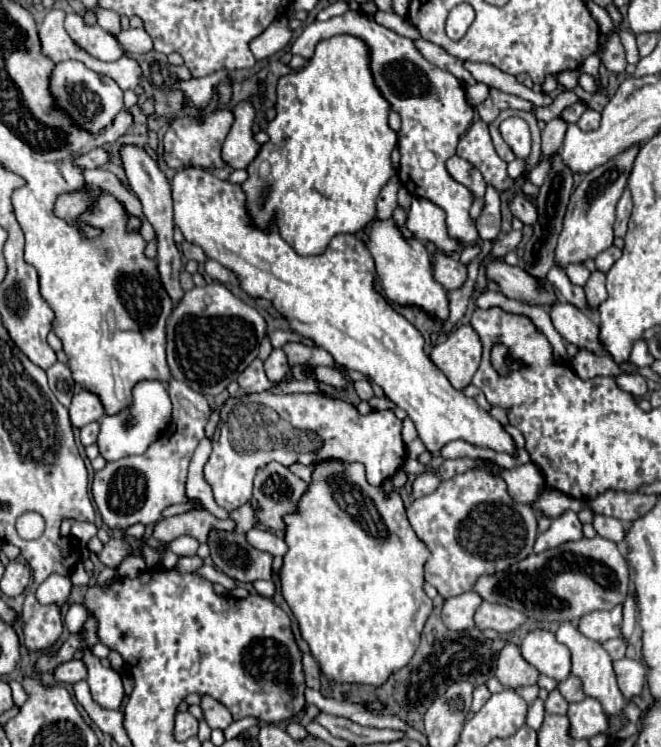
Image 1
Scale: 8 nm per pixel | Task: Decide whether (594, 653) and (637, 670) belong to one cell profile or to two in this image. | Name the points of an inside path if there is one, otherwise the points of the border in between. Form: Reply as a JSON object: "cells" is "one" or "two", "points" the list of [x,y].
{"cells":"two","points":[[614,661],[613,668],[617,677],[617,682],[619,688],[621,689],[621,692],[623,693],[623,696],[626,698],[626,701]]}

